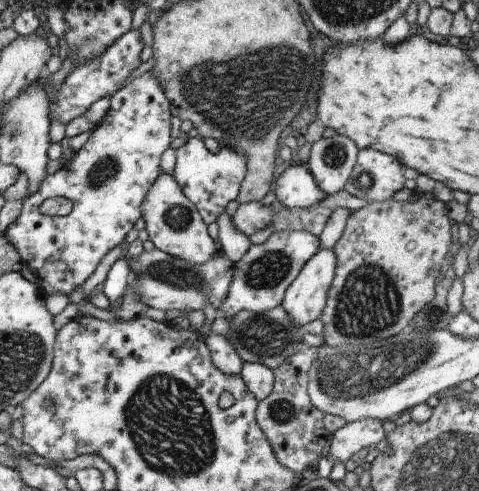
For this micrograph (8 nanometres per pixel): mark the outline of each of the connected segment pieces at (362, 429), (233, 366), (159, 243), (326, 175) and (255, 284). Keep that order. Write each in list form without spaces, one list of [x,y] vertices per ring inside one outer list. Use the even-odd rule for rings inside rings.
[[[358,419],[345,423],[331,434],[329,449],[323,457],[331,455],[334,463],[344,463],[362,448],[372,448],[384,438],[383,422],[378,419]]]
[[[209,329],[207,330],[207,338],[204,340],[206,350],[209,352],[211,361],[214,363],[216,368],[219,368],[223,373],[226,374],[238,374],[243,362],[234,350],[234,347],[228,342],[228,339],[223,334],[215,334]]]
[[[159,174],[158,178],[148,189],[141,204],[145,230],[156,250],[171,256],[173,259],[183,260],[193,265],[201,265],[211,261],[215,253],[214,240],[209,238],[206,225],[199,217],[193,204],[183,197],[179,186],[169,175]]]
[[[340,135],[313,142],[307,160],[308,174],[325,196],[344,188],[358,150],[351,140]]]
[[[301,230],[271,233],[263,244],[250,245],[245,254],[232,266],[231,281],[220,310],[227,317],[233,317],[240,311],[264,317],[268,311],[280,306],[285,290],[317,248],[318,238]]]

